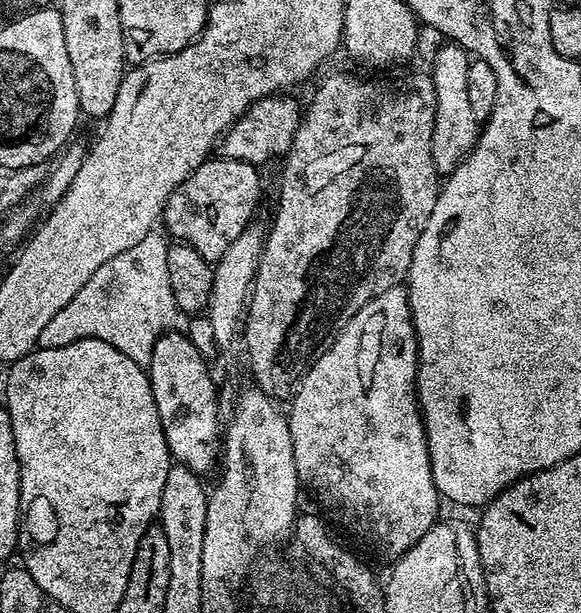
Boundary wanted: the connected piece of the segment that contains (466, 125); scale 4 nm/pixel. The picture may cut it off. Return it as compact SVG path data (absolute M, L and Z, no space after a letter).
M444 42L432 60L430 75L434 82L436 94L436 109L434 110L434 138L430 138L430 154L434 158L437 173L450 174L474 150L476 139L480 137L482 121L474 118L474 109L470 106L468 97L468 75L466 70L470 63L470 53L455 42Z

